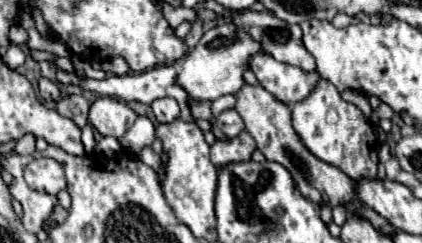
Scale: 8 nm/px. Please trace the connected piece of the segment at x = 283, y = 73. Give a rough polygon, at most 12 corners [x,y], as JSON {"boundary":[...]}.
{"boundary":[[250,56],[260,86],[282,104],[302,102],[318,72]]}

